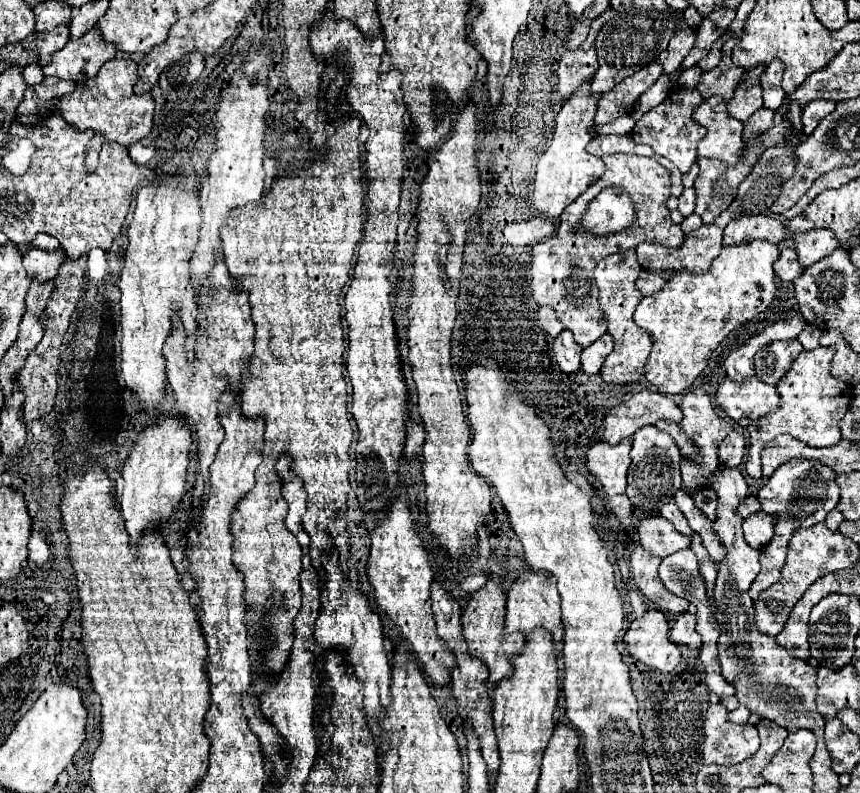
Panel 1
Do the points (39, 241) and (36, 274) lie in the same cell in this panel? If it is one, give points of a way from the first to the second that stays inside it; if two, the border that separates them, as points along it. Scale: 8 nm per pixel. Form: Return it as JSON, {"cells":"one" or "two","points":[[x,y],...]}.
{"cells":"two","points":[[32,249],[41,249],[45,252],[54,252],[61,248]]}

